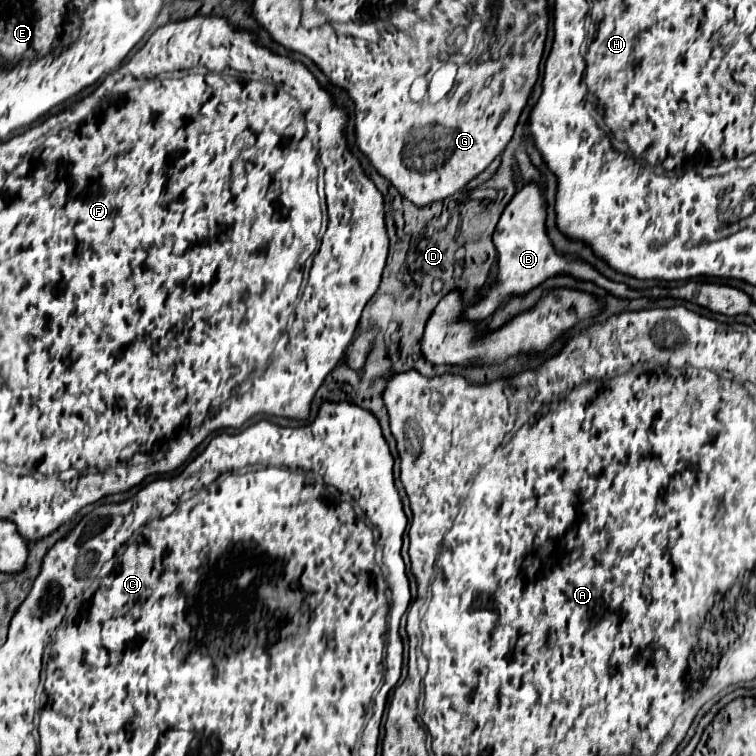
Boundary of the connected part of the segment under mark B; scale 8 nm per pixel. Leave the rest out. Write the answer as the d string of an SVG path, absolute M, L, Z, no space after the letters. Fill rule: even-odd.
M528 183L512 197L512 201L506 205L506 209L498 221L498 227L494 231L494 245L498 249L498 275L496 275L494 283L490 285L490 289L466 309L468 321L474 321L474 323L486 321L498 307L508 303L510 297L516 297L516 295L524 297L528 291L532 291L534 287L538 287L540 283L544 283L546 279L556 277L556 275L570 275L578 281L592 281L614 297L622 297L622 299L640 297L640 291L632 291L624 283L608 281L596 269L592 269L588 263L578 261L578 259L568 259L568 257L554 253L554 247L548 239L544 221L546 221L546 205L542 199L542 191L538 185Z

